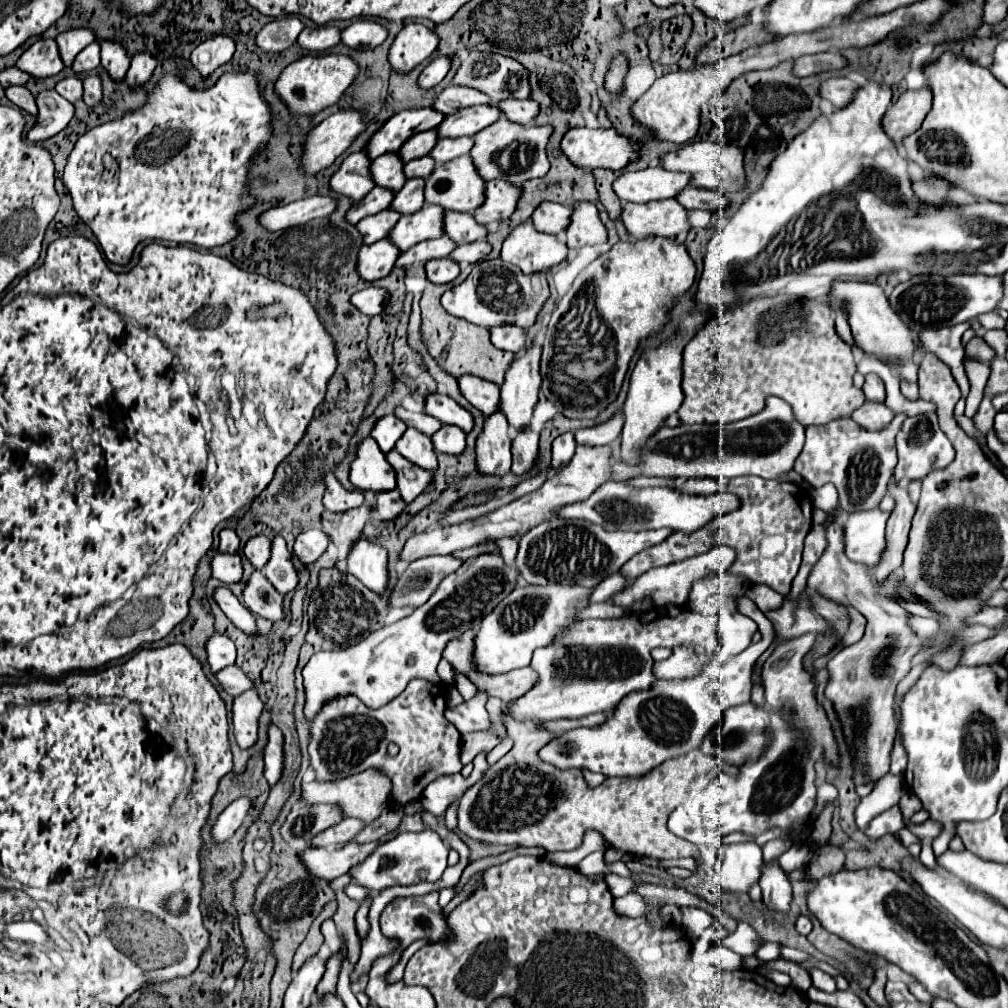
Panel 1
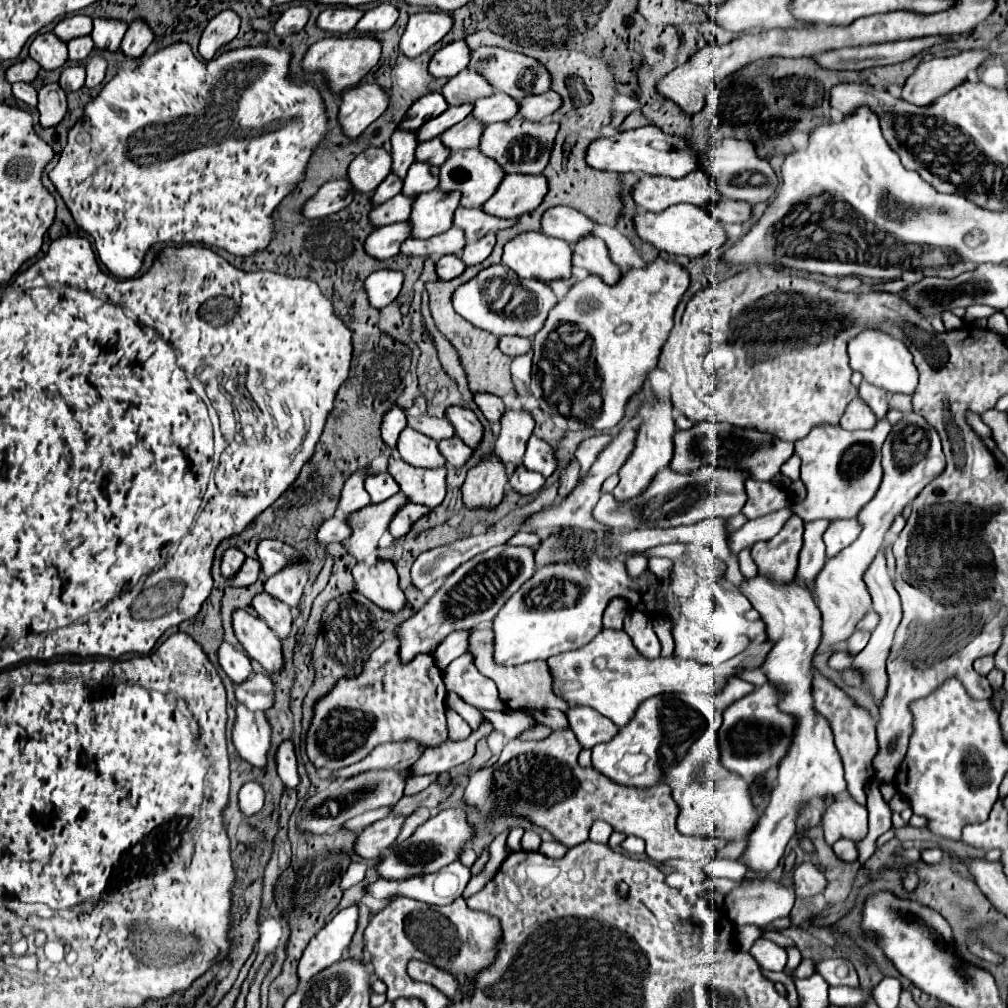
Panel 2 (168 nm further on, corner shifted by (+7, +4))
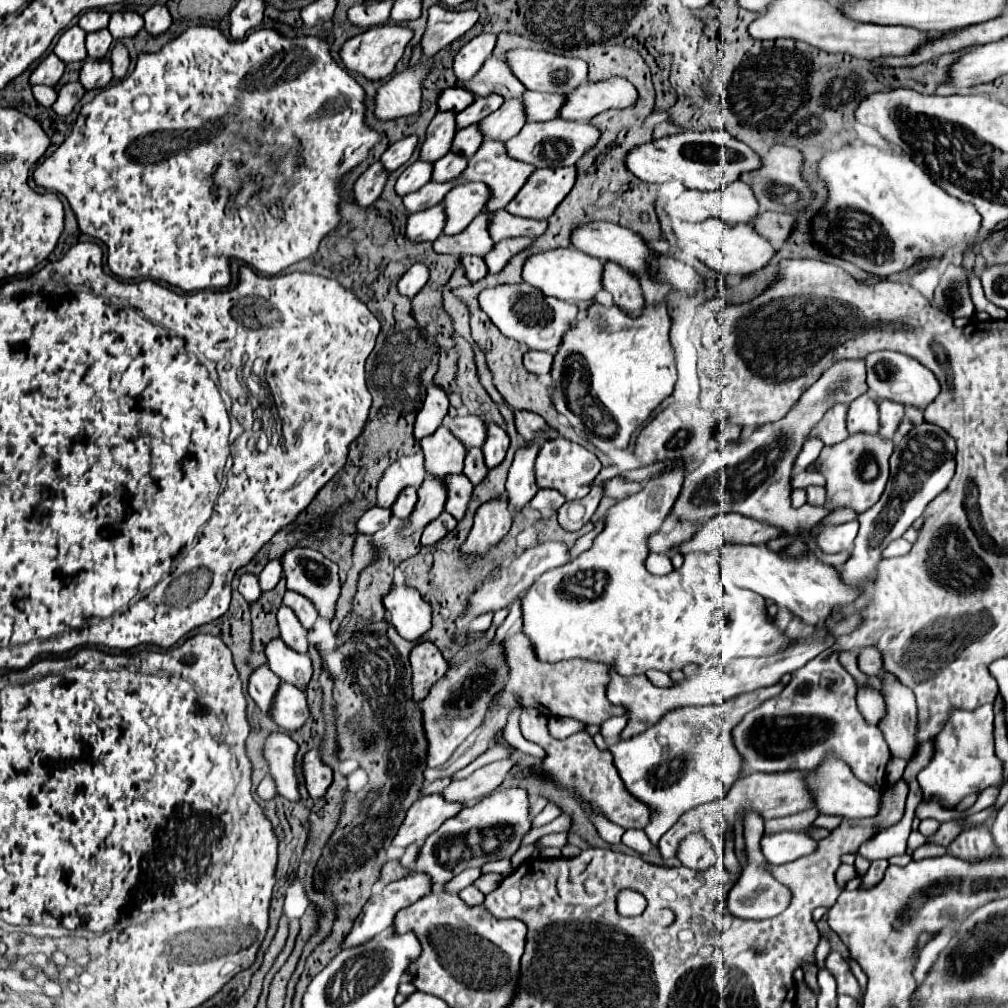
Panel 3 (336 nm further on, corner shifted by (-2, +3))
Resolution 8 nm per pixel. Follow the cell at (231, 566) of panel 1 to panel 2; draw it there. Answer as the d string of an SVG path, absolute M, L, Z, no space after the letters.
M246 558L240 572L236 574L236 578L230 580L232 586L248 586L248 584L254 584L258 580L258 574L260 574L260 562L258 560L252 560L252 558Z

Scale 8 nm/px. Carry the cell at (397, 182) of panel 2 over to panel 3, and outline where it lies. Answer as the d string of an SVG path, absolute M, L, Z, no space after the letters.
M415 161L413 165L409 165L397 179L395 183L395 191L399 197L405 197L407 193L413 193L417 189L421 189L425 183L429 183L431 179L431 167L433 163L425 163L425 161Z

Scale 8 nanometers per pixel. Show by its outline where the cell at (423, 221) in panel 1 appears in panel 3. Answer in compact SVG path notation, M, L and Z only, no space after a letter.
M459 183L441 201L445 211L445 235L461 233L473 217L485 209L489 189L483 183Z

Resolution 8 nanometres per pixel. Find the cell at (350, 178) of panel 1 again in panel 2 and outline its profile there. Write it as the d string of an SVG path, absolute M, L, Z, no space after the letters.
M372 146L352 160L348 168L348 180L358 192L368 194L378 188L378 184L390 174L390 170L392 156L384 148Z

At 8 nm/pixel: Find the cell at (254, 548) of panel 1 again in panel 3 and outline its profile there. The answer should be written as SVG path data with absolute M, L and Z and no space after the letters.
M293 547L293 549L285 551L279 561L283 565L283 577L287 579L287 589L309 597L313 601L313 605L317 607L319 615L325 621L329 621L333 617L335 601L339 597L337 565L333 561L329 561L327 557L323 557L319 551L313 551L313 549L307 549L307 547Z

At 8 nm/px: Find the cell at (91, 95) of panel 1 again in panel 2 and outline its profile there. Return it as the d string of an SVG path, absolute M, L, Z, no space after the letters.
M102 54L92 56L90 62L86 64L86 72L88 72L88 76L86 76L86 86L88 86L88 88L98 86L98 84L104 80L104 76L106 76L106 68L108 68L108 62L106 62L106 58L104 58Z

